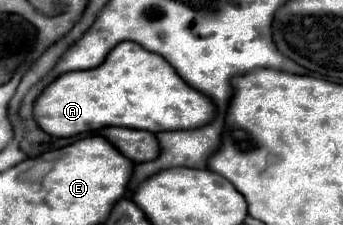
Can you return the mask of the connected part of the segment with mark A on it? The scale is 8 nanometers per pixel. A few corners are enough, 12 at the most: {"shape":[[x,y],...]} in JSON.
{"shape":[[119,43],[35,101],[55,137],[209,125],[217,109],[163,57]]}

